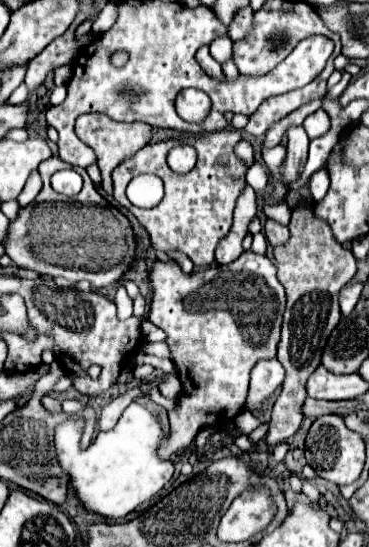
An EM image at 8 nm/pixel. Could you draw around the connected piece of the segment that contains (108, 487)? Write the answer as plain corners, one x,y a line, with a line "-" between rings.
132,402
120,416
116,428
110,432
100,432
86,450
80,448
84,427
84,419
78,420
78,424
74,424
74,420
62,422
54,434
54,446
58,464
62,466
62,472
70,476
74,496
86,512
110,520
126,518
142,502
160,492
172,478
172,462
162,462
156,456
156,448
164,438
160,420
146,406

